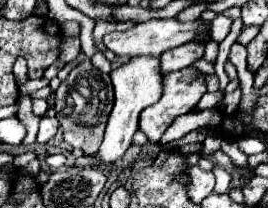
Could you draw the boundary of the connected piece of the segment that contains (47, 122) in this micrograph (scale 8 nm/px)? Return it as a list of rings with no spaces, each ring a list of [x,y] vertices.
[[[42,117],[40,121],[40,131],[38,131],[38,143],[48,143],[58,131],[58,119],[48,119]]]

